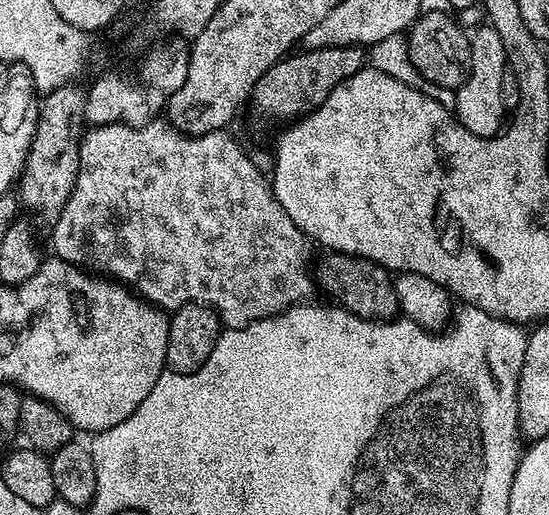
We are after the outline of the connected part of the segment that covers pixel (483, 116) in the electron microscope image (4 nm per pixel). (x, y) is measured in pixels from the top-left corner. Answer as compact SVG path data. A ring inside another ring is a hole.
M483 25L475 32L472 30L469 38L471 41L471 68L463 84L454 88L456 105L453 114L460 125L469 129L469 133L482 139L492 139L505 127L505 110L501 99L501 79L509 71L505 48L501 43L500 34L490 25Z

